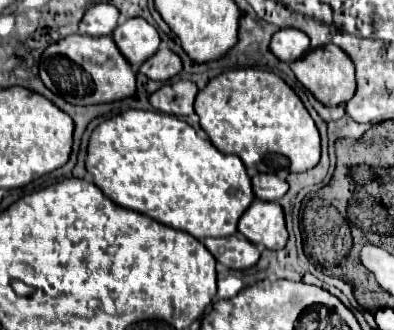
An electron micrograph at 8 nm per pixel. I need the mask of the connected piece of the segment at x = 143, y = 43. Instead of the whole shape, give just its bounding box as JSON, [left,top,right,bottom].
[113,18,161,70]

